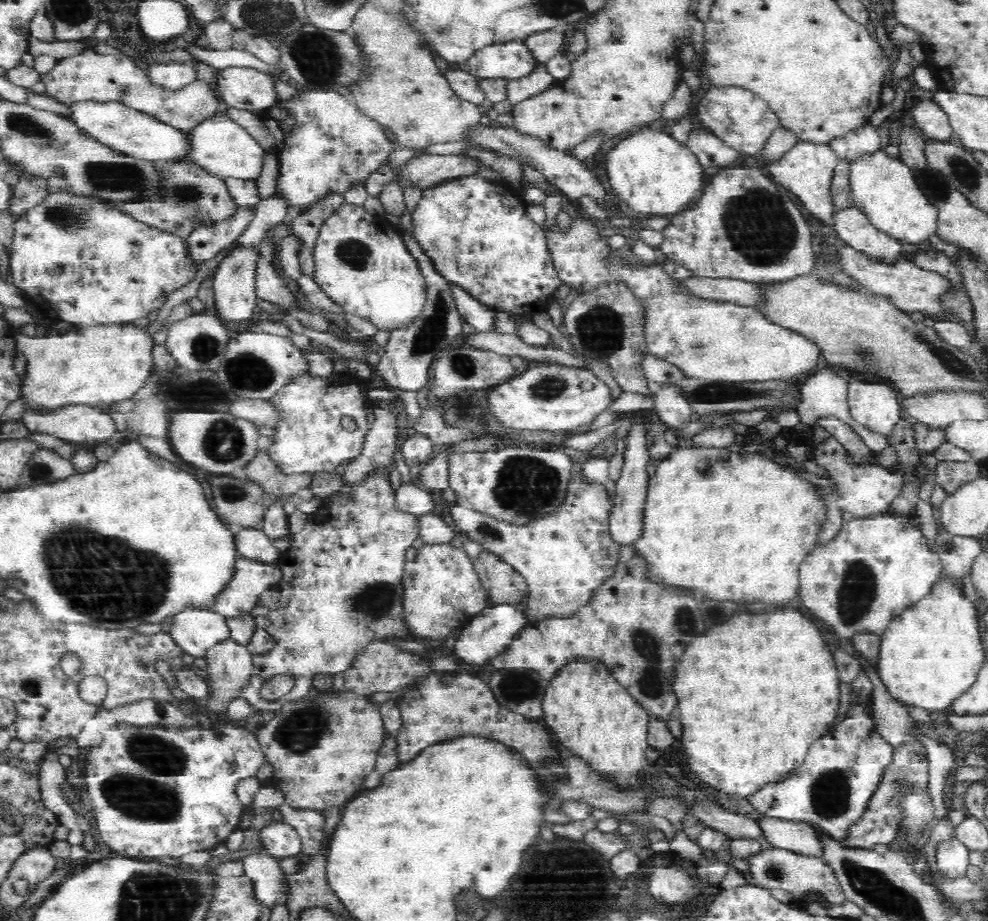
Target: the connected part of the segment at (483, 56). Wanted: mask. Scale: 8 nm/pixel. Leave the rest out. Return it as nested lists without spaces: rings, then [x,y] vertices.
[[[525,39],[506,40],[506,42],[488,44],[488,46],[479,48],[474,52],[466,61],[466,68],[468,68],[466,73],[478,80],[482,79],[482,81],[495,81],[496,79],[499,81],[502,79],[508,82],[520,80],[532,74],[539,63],[535,59],[535,53],[532,52],[532,49],[526,46]]]

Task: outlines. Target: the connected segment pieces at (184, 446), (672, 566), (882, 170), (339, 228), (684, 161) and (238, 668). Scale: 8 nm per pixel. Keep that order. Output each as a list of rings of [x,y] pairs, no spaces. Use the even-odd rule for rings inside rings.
[[[186,411],[171,414],[169,426],[169,444],[174,453],[189,464],[205,469],[215,475],[230,475],[237,468],[244,468],[254,458],[258,450],[259,429],[256,423],[238,418],[226,411]]]
[[[689,441],[674,450],[657,464],[654,476],[649,477],[649,491],[645,510],[644,534],[633,544],[635,552],[647,557],[652,574],[657,580],[684,588],[704,590],[708,596],[718,600],[764,600],[764,602],[786,602],[798,595],[799,566],[804,559],[818,546],[820,531],[824,530],[830,515],[830,504],[826,493],[814,483],[804,480],[798,471],[791,470],[778,461],[770,460],[759,453],[744,454],[732,452],[728,447],[716,448]]]
[[[882,149],[876,152],[865,154],[850,162],[850,184],[855,197],[855,206],[861,208],[876,225],[876,228],[883,230],[906,243],[921,243],[928,240],[932,234],[937,234],[939,219],[939,208],[936,208],[922,185],[916,180],[915,172],[900,158],[889,157]]]
[[[345,202],[344,204],[341,204],[330,216],[326,216],[326,218],[324,218],[318,230],[316,240],[314,240],[312,244],[312,272],[310,272],[310,276],[314,283],[320,287],[323,295],[328,297],[335,306],[338,306],[343,311],[343,313],[360,316],[360,318],[368,320],[372,326],[375,326],[379,330],[392,332],[404,325],[410,325],[424,309],[427,292],[426,283],[424,283],[422,273],[418,271],[418,265],[416,265],[414,257],[408,253],[408,249],[406,248],[404,241],[400,239],[400,235],[398,235],[394,226],[385,222],[383,218],[370,214],[363,205],[354,205]]]
[[[654,128],[637,129],[607,154],[606,172],[617,198],[642,217],[673,217],[691,209],[703,195],[706,168],[676,137]]]
[[[232,639],[226,643],[217,644],[209,648],[205,656],[207,669],[204,674],[208,675],[208,685],[210,692],[207,706],[214,713],[226,713],[226,709],[234,698],[242,696],[243,688],[248,686],[253,673],[253,656],[247,651],[247,647],[237,645]]]

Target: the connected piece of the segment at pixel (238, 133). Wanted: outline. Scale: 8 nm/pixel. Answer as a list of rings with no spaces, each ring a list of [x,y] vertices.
[[[227,115],[208,119],[207,122],[199,124],[194,131],[188,133],[194,136],[195,143],[195,151],[191,152],[190,161],[199,164],[213,176],[220,179],[230,177],[255,181],[262,174],[264,156],[267,151],[246,129]]]

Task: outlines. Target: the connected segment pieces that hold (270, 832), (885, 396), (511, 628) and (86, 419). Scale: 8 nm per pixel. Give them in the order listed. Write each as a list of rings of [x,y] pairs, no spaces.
[[[288,823],[267,825],[260,830],[260,845],[270,857],[277,860],[300,854],[301,841],[297,832]]]
[[[856,379],[847,382],[847,402],[852,418],[880,435],[892,433],[903,410],[901,400],[888,383]]]
[[[493,604],[490,608],[477,614],[457,635],[454,643],[455,658],[458,659],[459,664],[468,664],[476,668],[489,664],[495,656],[508,648],[508,645],[527,623],[528,620],[523,612],[516,607]]]
[[[68,404],[41,414],[27,408],[21,416],[30,436],[32,434],[52,434],[61,440],[72,443],[100,444],[117,436],[115,422],[103,407],[88,404]]]

